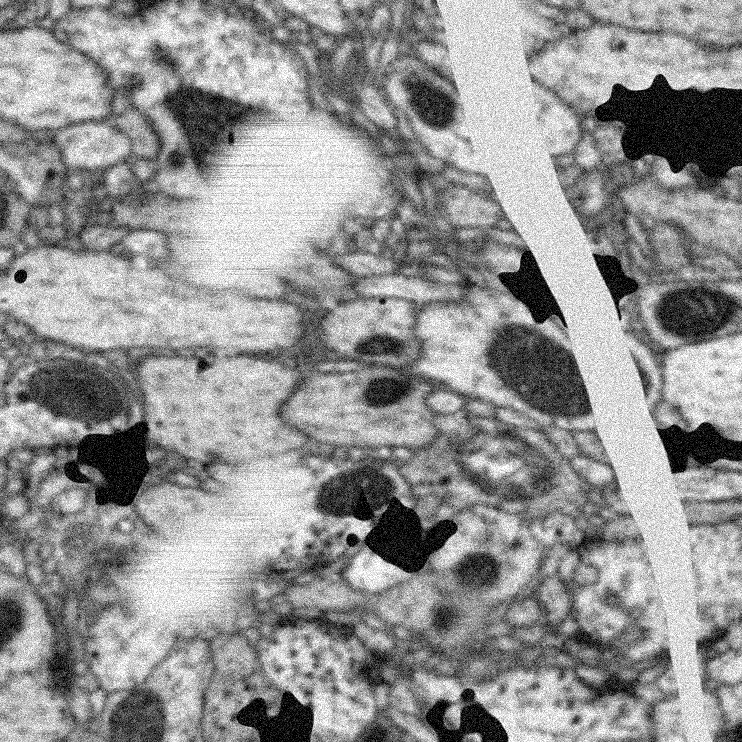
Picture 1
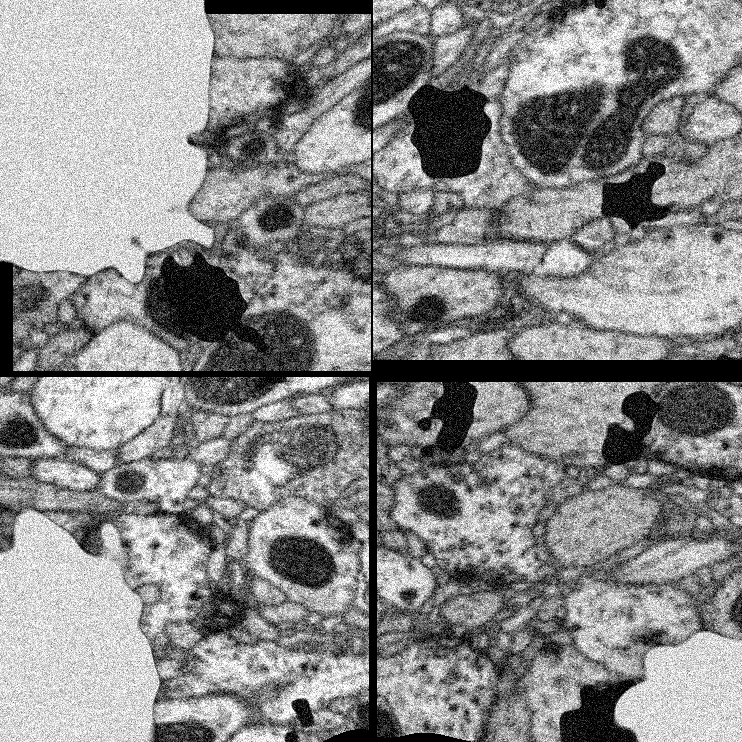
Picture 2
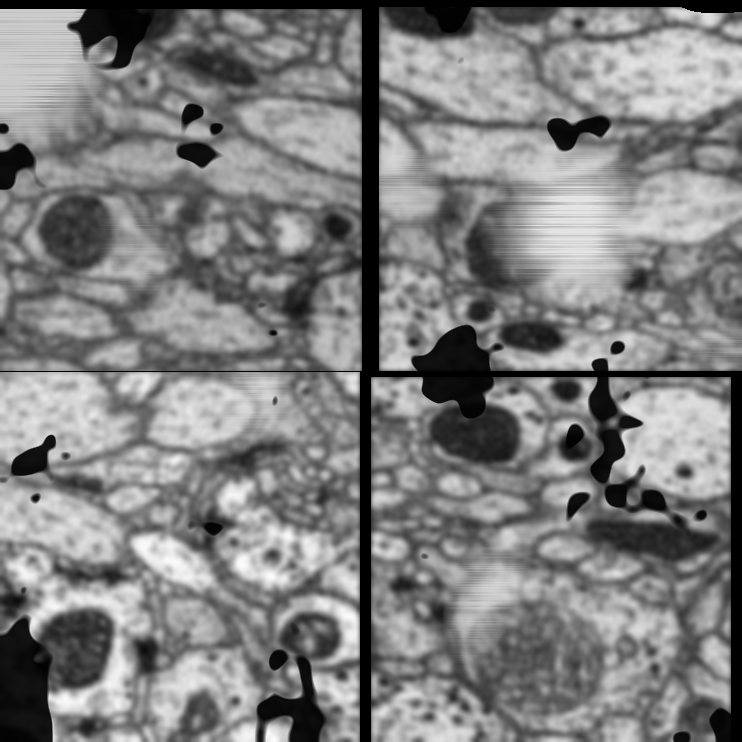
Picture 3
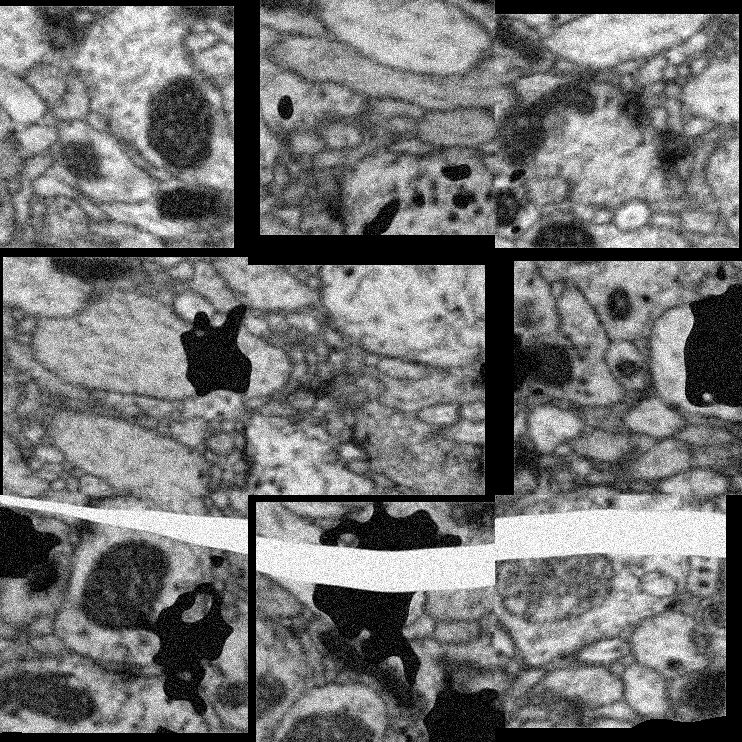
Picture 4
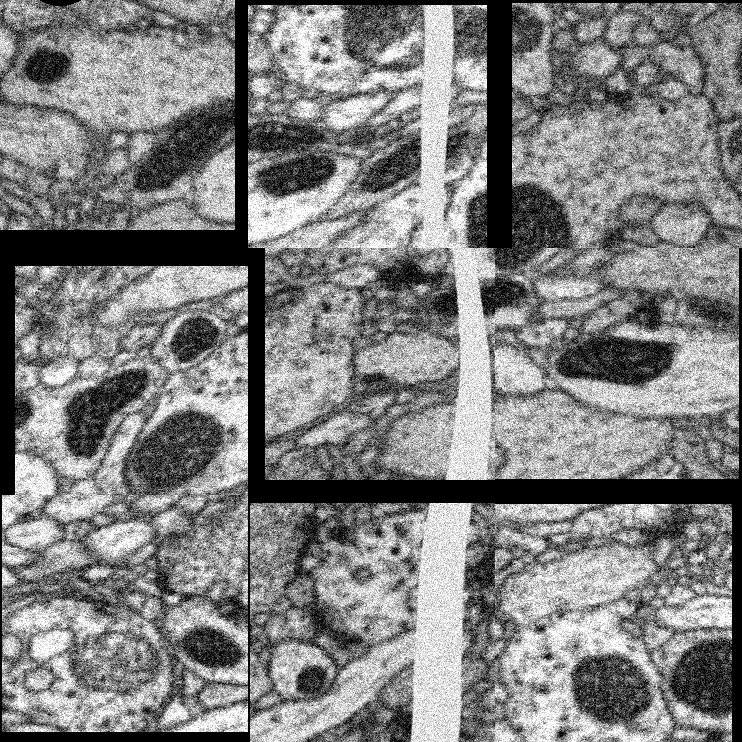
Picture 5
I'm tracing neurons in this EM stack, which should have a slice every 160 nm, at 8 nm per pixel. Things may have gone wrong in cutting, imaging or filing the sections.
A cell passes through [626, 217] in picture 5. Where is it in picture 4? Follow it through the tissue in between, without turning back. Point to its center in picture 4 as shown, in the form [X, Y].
[51, 83]

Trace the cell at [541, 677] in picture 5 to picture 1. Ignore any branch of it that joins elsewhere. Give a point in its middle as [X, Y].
[129, 646]

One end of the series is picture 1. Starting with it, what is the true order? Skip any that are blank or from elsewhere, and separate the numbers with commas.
1, 2, 5, 4, 3

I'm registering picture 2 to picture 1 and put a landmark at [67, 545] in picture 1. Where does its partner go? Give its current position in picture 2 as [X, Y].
[704, 558]

